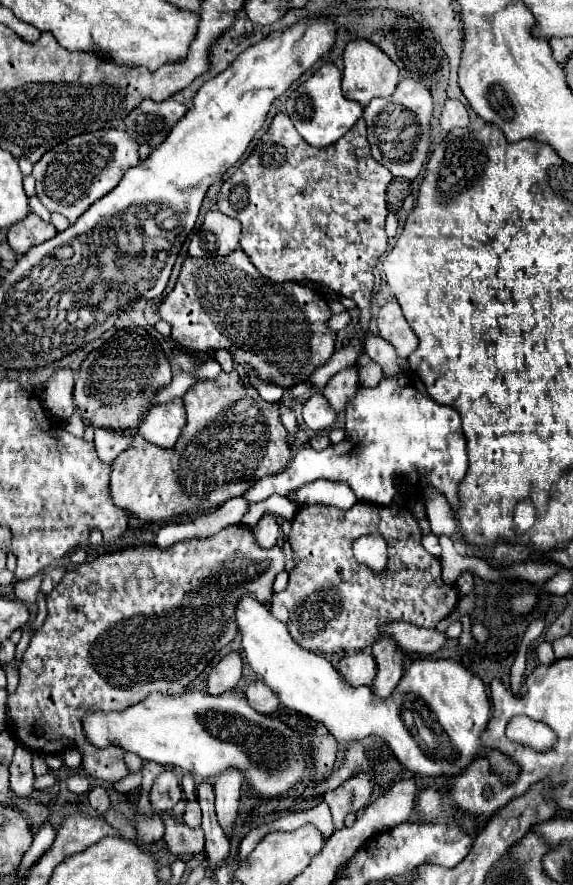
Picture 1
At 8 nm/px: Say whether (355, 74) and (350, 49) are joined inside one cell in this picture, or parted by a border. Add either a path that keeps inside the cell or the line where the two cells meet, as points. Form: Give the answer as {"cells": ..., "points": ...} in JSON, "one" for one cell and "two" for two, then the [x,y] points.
{"cells":"one","points":[[358,72]]}

